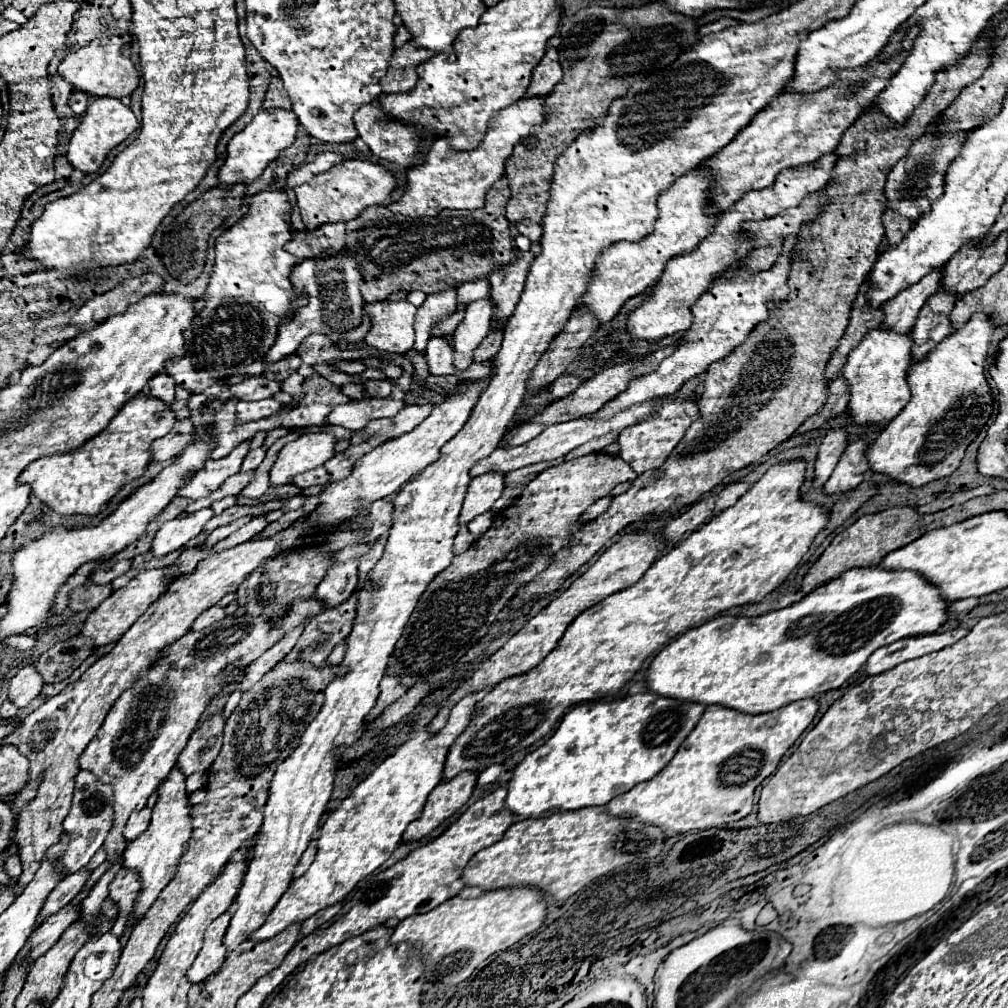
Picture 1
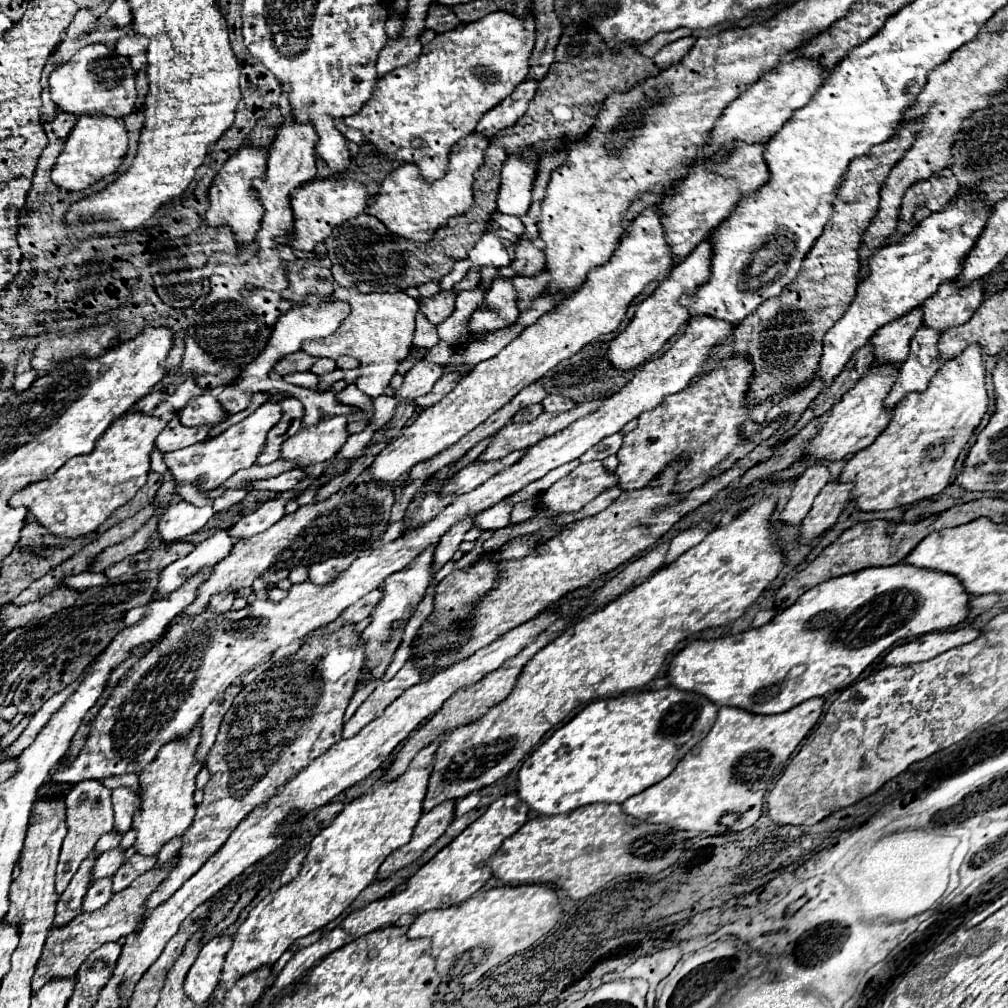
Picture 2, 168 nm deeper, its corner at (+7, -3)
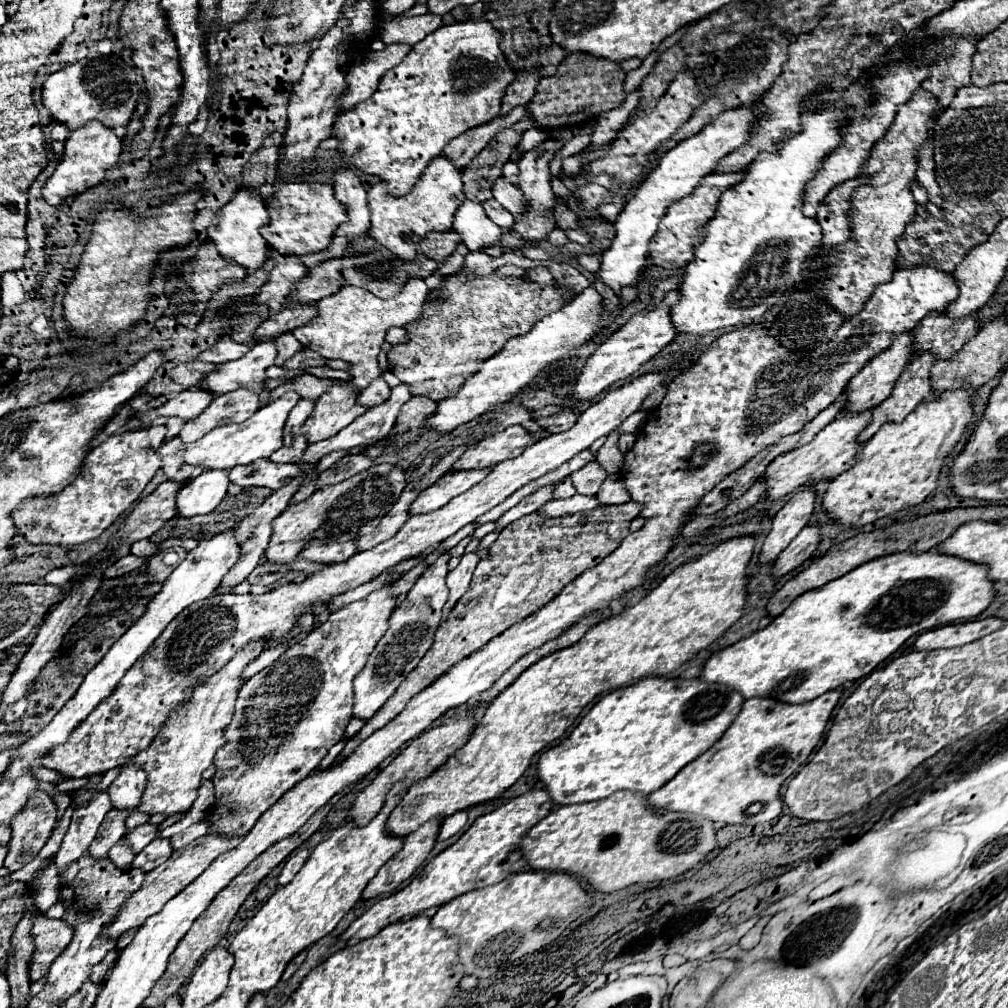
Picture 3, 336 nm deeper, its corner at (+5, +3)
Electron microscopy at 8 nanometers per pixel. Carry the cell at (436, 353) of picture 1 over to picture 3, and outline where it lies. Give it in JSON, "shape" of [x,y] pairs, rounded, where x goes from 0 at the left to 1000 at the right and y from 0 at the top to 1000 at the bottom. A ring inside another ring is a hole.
{"shape":[[[403,381],[389,385],[389,391],[381,401],[365,405],[355,417],[351,417],[347,423],[343,423],[333,433],[308,440],[300,458],[313,460],[321,450],[325,450],[329,446],[347,446],[353,442],[373,440],[389,427],[399,401],[403,401],[407,395],[409,395],[409,391]]]}

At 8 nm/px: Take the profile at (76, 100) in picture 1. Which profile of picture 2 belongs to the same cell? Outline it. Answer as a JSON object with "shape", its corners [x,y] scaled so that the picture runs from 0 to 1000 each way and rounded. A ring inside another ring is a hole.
{"shape":[[[58,111],[58,113],[56,113],[56,117],[54,117],[54,121],[52,121],[52,129],[56,131],[56,135],[58,135],[58,137],[65,139],[65,135],[69,133],[69,129],[71,129],[71,125],[73,125],[73,123],[75,123],[75,117],[71,117],[71,113]]]}

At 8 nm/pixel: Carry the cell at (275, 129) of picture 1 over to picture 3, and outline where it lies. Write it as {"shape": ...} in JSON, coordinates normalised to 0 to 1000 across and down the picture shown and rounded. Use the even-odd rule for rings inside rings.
{"shape":[[[238,187],[232,192],[232,196],[212,212],[212,218],[206,226],[206,236],[214,242],[214,248],[218,250],[218,254],[224,256],[226,260],[236,262],[244,268],[256,268],[268,254],[268,246],[258,232],[258,226],[264,222],[264,218],[266,218],[266,210],[256,190]]]}

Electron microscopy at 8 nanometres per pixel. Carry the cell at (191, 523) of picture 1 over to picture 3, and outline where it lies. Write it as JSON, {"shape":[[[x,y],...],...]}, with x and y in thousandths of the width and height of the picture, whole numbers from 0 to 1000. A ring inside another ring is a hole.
{"shape":[[[208,464],[202,466],[196,474],[183,480],[175,492],[177,512],[179,514],[192,514],[198,510],[208,510],[224,492],[228,474],[224,466]]]}

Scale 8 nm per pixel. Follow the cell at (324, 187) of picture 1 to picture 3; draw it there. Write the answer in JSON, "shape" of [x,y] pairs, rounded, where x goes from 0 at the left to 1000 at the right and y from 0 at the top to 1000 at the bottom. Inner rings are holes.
{"shape":[[[282,181],[264,198],[268,220],[258,226],[266,244],[278,252],[302,254],[321,248],[329,230],[343,220],[343,206],[331,196],[331,188],[325,183],[304,183],[304,181]]]}

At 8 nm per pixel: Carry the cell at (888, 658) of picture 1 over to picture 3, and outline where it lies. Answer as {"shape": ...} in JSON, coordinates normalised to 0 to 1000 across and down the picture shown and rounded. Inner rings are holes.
{"shape":[[[976,613],[976,615],[954,617],[954,619],[940,619],[913,629],[907,637],[907,645],[931,645],[931,643],[956,641],[978,629],[988,627],[994,621],[996,621],[994,613]]]}

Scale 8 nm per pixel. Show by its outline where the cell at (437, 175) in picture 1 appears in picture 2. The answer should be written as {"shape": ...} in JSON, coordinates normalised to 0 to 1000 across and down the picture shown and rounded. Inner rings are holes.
{"shape":[[[468,131],[466,135],[458,137],[452,145],[448,145],[442,175],[433,181],[417,177],[415,165],[411,165],[409,161],[399,163],[397,167],[393,167],[383,175],[373,198],[363,206],[363,210],[379,218],[391,232],[403,234],[413,240],[423,240],[437,224],[444,220],[444,216],[460,212],[468,204],[470,173],[476,169],[476,163],[480,163],[480,151],[484,149],[484,145],[486,139],[474,131]]]}

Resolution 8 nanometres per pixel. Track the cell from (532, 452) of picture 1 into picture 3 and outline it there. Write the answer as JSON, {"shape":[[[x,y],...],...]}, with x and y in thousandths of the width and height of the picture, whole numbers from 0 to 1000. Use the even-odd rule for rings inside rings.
{"shape":[[[464,466],[464,468],[440,470],[437,476],[433,476],[429,482],[425,482],[421,488],[415,490],[415,494],[405,504],[405,510],[423,510],[433,504],[438,504],[450,492],[466,486],[470,480],[480,476],[484,468],[486,466]]]}

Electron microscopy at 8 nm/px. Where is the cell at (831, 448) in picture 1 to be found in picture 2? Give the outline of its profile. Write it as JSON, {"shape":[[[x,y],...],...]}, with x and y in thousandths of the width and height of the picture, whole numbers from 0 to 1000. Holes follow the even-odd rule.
{"shape":[[[812,458],[804,464],[800,464],[800,468],[790,476],[784,498],[780,500],[778,508],[774,510],[774,516],[778,516],[782,520],[794,520],[798,516],[798,512],[804,508],[808,494],[812,492],[812,488],[817,484],[817,480],[821,476],[823,476],[823,468],[821,468],[819,460]]]}

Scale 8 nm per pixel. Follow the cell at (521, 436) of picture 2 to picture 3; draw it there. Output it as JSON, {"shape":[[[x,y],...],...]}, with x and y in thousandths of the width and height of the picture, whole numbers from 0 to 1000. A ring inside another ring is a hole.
{"shape":[[[506,423],[500,429],[478,435],[474,440],[462,446],[446,466],[454,468],[454,466],[490,464],[500,456],[512,454],[516,448],[520,448],[522,442],[530,440],[530,437],[532,433],[522,429],[518,423]]]}

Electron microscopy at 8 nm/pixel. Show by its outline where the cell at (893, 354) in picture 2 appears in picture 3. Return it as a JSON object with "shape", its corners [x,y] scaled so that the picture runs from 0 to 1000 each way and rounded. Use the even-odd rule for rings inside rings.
{"shape":[[[897,329],[895,333],[889,333],[885,343],[877,349],[873,349],[871,353],[867,353],[849,373],[847,377],[843,377],[841,385],[839,385],[839,401],[837,401],[837,409],[857,409],[859,405],[869,405],[871,401],[875,401],[875,397],[879,397],[885,387],[889,377],[893,375],[893,371],[897,369],[899,361],[903,359],[905,353],[905,329]]]}

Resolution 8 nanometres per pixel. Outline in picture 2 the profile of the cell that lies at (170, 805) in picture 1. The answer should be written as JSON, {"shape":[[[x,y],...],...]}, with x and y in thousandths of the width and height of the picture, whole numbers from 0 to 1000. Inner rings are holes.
{"shape":[[[196,720],[185,730],[177,732],[177,736],[167,736],[155,750],[155,754],[137,766],[137,774],[141,780],[141,804],[135,808],[131,815],[131,823],[135,825],[133,841],[143,849],[157,849],[161,839],[171,831],[177,831],[187,823],[192,813],[192,772],[198,766],[200,758],[192,756],[192,746],[198,736]]]}

